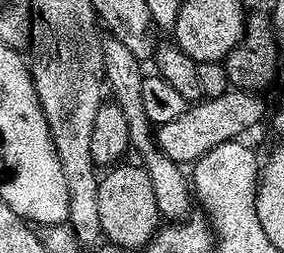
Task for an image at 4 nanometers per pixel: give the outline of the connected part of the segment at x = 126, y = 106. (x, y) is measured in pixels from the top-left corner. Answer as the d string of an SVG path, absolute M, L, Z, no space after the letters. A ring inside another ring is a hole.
M104 32L100 34L100 47L102 48L102 64L104 65L104 80L107 89L110 91L110 98L113 98L115 105L126 116L128 125L128 141L133 151L144 154L142 165L144 171L150 176L150 184L154 187L154 204L158 204L158 212L161 219L169 223L176 224L194 210L194 191L189 179L182 171L181 163L170 160L156 144L154 137L154 127L152 121L146 116L142 109L142 80L146 76L143 70L141 59L136 58L114 35Z

